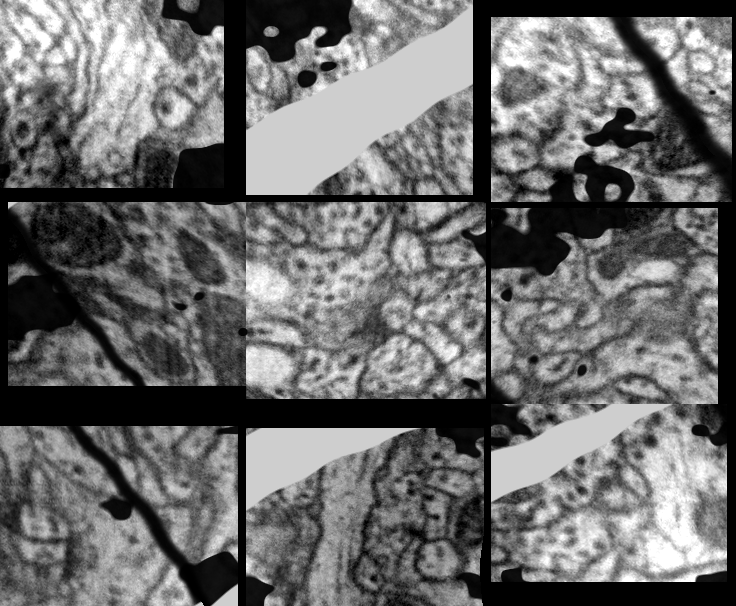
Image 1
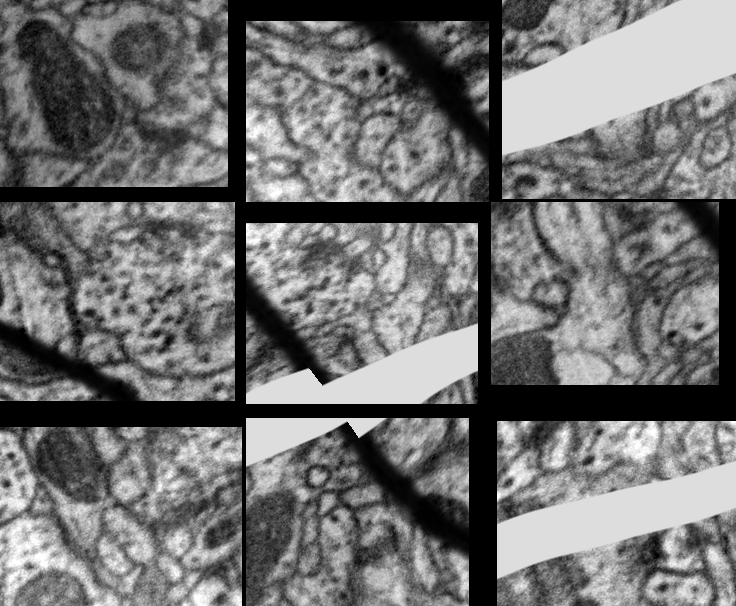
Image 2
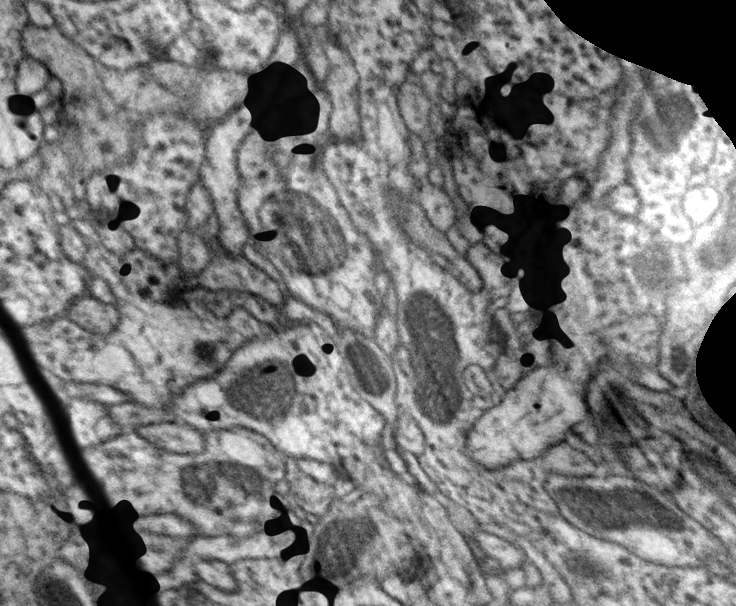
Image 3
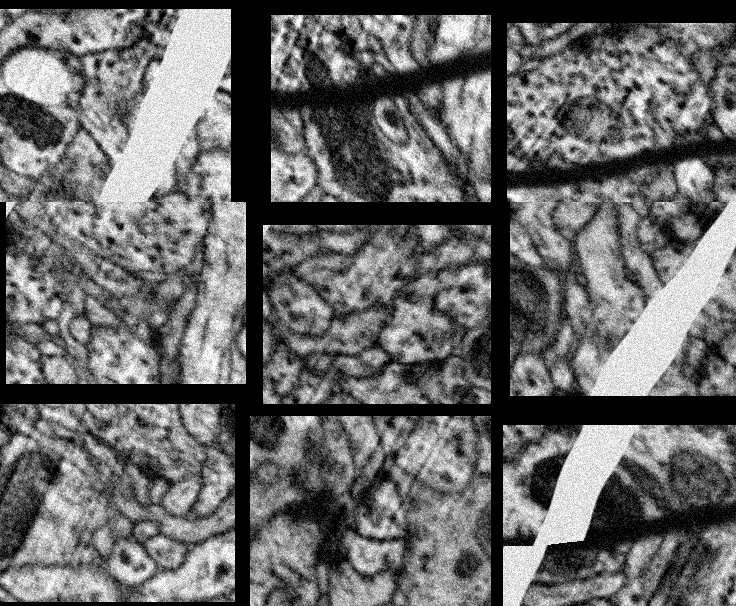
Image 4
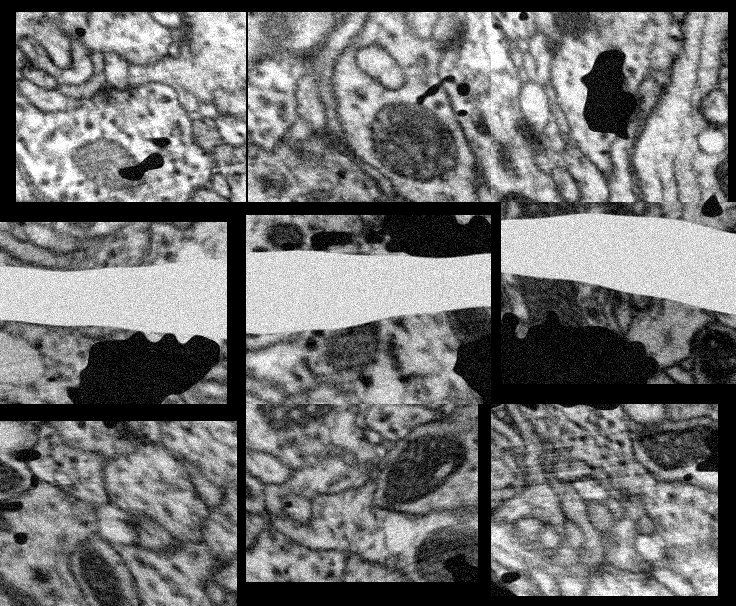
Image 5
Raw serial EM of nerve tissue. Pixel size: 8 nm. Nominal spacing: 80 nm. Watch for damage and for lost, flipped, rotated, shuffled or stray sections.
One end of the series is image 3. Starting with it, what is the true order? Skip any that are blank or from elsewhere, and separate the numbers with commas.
3, 5, 1, 4, 2

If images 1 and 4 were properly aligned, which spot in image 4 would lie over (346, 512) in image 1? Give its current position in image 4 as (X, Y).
(230, 278)

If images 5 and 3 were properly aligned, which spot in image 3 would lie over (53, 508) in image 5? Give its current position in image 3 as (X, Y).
(15, 524)

